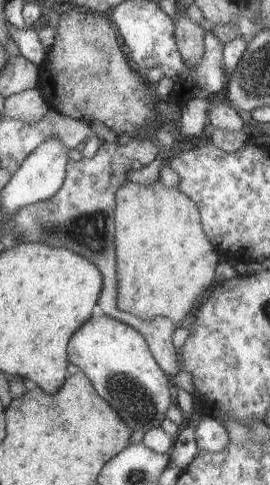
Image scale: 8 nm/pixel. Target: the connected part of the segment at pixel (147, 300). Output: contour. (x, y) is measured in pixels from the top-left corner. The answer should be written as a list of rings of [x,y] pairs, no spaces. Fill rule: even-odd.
[[[157,179],[144,185],[127,181],[117,192],[117,265],[118,307],[143,320],[167,317],[183,323],[187,314],[206,298],[215,280],[215,269],[220,263],[218,249],[202,227],[201,209],[190,196],[179,188],[171,188]]]

